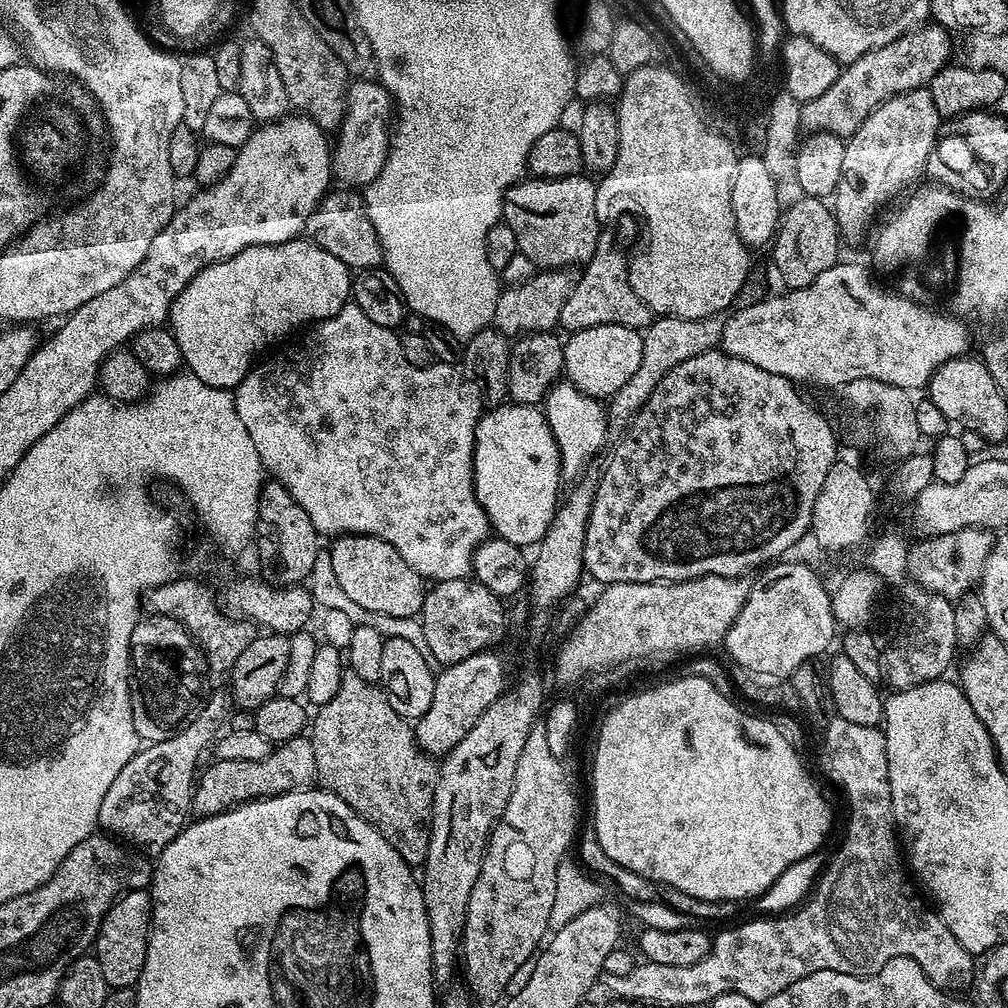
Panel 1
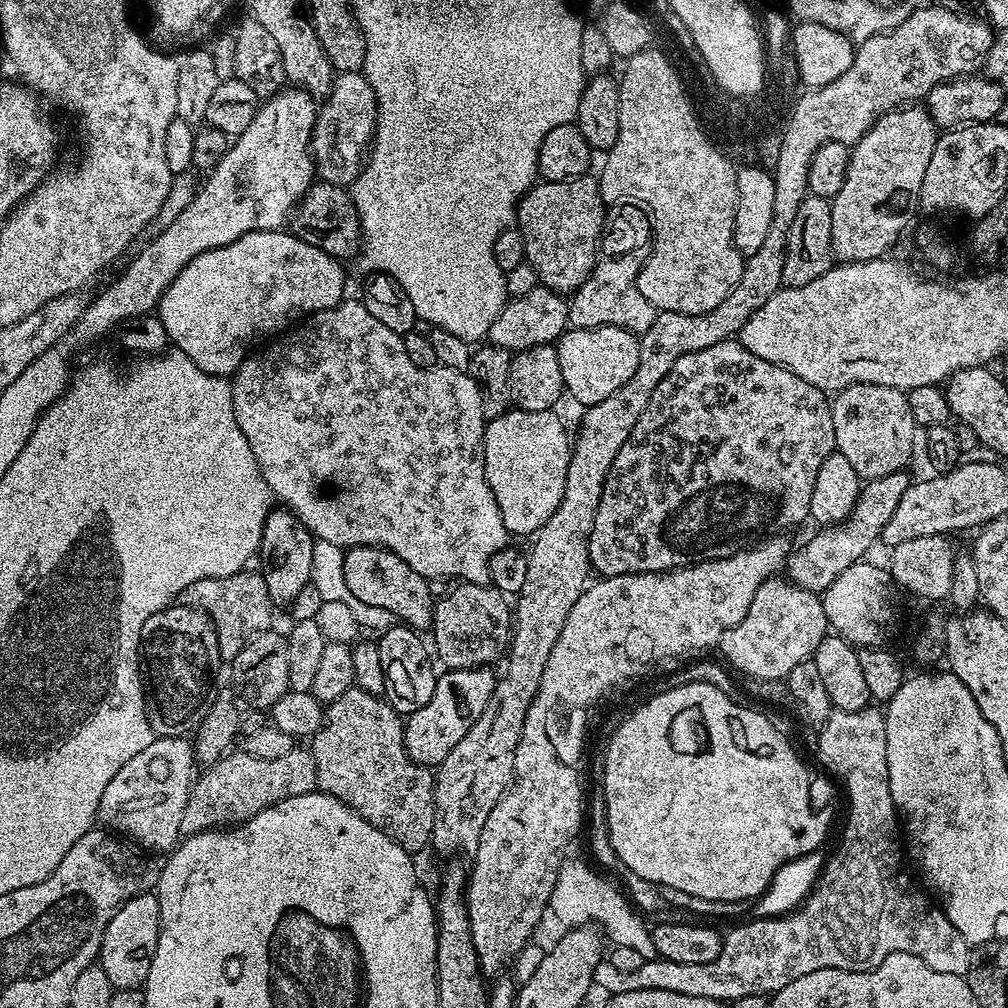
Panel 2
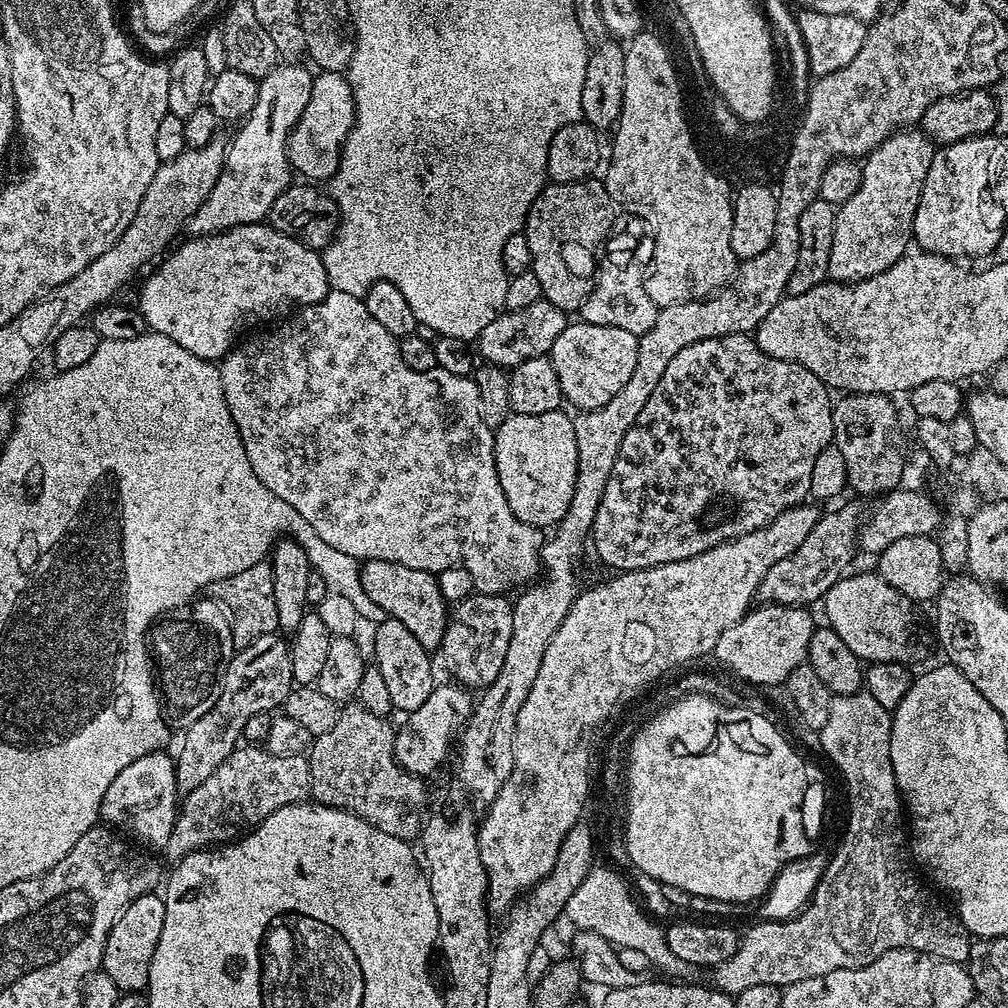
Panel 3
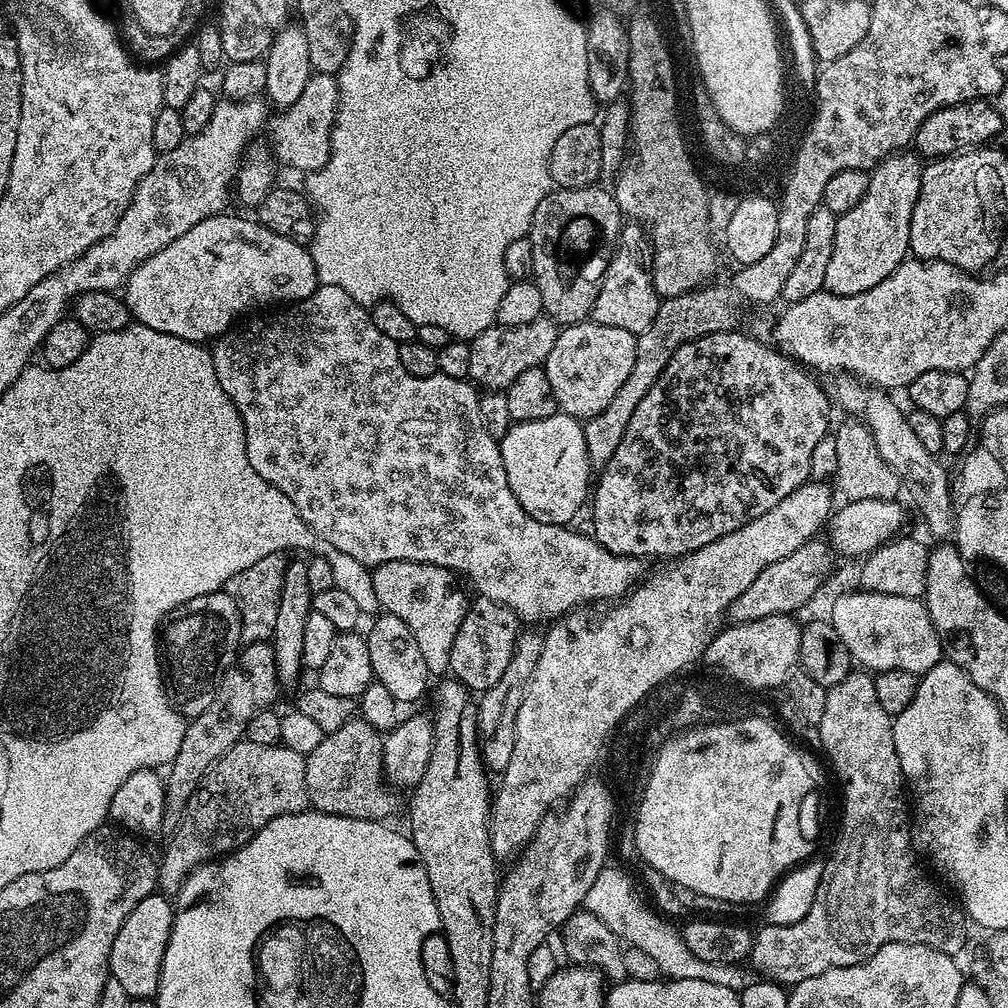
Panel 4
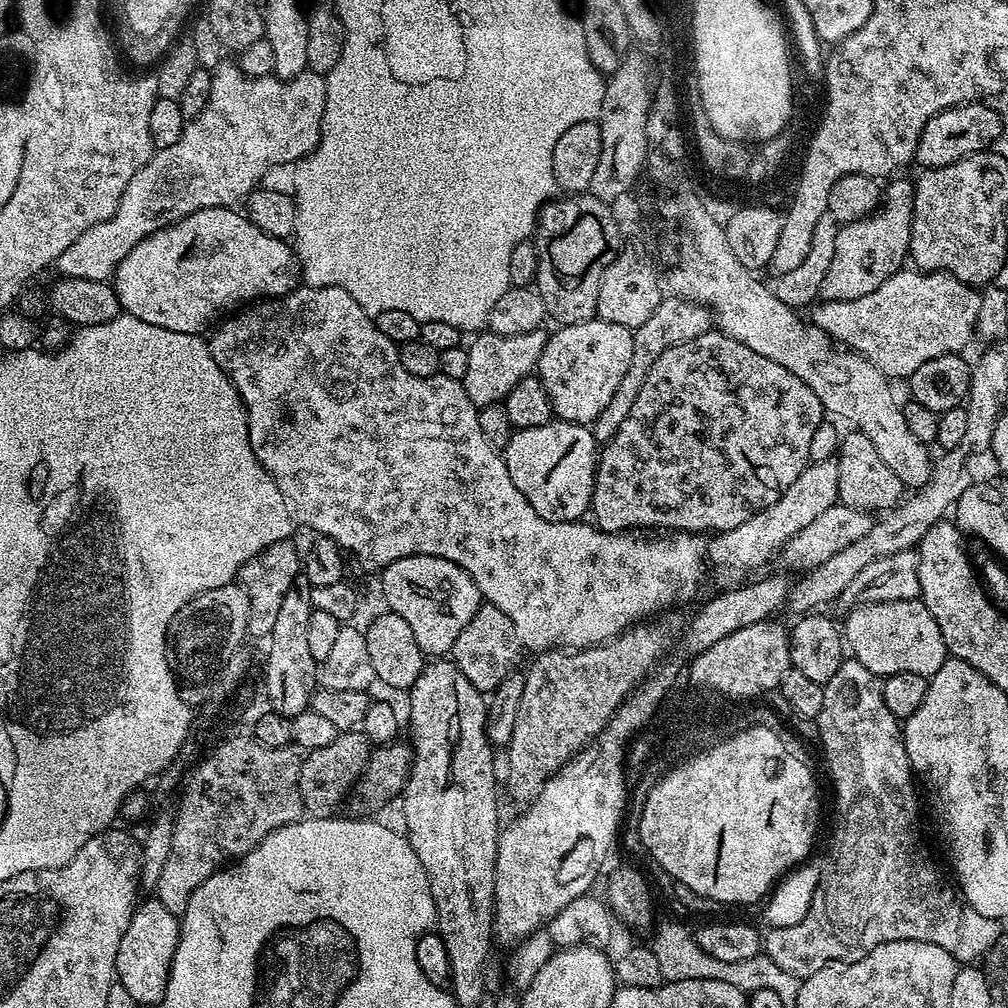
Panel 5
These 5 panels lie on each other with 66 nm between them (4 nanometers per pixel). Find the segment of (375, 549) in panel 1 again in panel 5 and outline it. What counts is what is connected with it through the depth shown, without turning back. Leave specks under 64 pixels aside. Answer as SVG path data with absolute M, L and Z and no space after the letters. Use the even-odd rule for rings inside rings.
M407 556L390 562L379 573L380 592L387 611L398 614L410 626L425 657L444 658L455 640L481 608L482 597L474 578L462 566L441 556Z

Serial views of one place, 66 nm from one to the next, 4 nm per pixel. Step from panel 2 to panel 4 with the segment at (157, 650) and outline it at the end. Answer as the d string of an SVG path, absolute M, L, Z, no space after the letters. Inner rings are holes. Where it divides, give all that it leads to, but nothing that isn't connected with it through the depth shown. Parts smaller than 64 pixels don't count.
M223 590L190 598L190 602L175 608L165 619L158 633L158 651L162 657L162 672L166 677L166 691L173 708L181 716L191 718L202 714L202 710L214 702L220 679L232 667L241 647L240 627L240 605L235 596Z

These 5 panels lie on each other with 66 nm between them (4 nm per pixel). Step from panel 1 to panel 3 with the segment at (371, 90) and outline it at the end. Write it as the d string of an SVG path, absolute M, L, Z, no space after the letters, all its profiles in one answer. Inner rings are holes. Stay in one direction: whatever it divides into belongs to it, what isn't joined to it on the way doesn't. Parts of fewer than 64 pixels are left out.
M325 72L324 79L324 116L305 114L296 123L296 129L288 135L288 159L292 167L300 172L305 181L331 181L334 171L334 158L339 157L344 149L344 141L351 134L356 123L356 103L352 97L352 87L348 84L347 75L339 72Z

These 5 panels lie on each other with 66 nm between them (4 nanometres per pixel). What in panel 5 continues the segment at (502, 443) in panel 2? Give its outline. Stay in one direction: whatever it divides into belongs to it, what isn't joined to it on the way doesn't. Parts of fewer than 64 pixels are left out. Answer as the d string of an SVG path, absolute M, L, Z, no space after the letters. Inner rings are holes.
M552 419L546 426L530 426L513 431L507 446L502 450L506 466L510 470L510 478L518 490L538 510L549 525L568 526L579 521L580 516L589 511L592 502L592 487L596 481L596 462L598 459L598 441L592 434L591 427L583 424L571 424L565 420Z

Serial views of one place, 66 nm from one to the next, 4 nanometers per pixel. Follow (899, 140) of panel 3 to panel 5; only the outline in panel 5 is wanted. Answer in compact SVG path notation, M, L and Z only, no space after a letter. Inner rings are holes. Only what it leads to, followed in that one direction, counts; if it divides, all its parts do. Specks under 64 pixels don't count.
M911 179L895 180L889 188L883 189L882 210L849 224L840 224L838 239L834 241L834 258L830 261L830 270L826 270L826 278L822 278L820 296L824 300L853 300L874 294L886 278L905 267L910 256L908 243L912 240L914 184Z

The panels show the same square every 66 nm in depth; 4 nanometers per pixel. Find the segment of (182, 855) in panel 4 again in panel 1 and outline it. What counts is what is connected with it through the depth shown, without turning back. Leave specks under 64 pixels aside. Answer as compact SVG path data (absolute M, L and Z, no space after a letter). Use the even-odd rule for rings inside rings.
M301 734L273 747L266 758L258 762L245 760L216 760L208 769L199 773L192 793L192 807L200 816L213 816L244 803L259 800L261 796L277 796L283 792L295 792L317 783L314 766L314 746L307 735Z

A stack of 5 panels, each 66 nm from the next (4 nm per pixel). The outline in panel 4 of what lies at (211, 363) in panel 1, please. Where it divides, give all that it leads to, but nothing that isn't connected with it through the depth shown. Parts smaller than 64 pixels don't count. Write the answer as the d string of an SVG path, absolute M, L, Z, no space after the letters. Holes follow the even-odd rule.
M228 215L208 216L198 222L198 226L190 226L182 238L174 238L170 246L146 258L128 275L128 283L122 289L122 299L135 323L150 326L150 330L158 330L162 334L174 334L174 338L212 342L229 331L241 317L248 314L243 312L250 311L255 304L287 306L314 294L318 287L316 267L311 251L301 241L292 236L274 234L274 230L255 219L243 220L240 216Z

